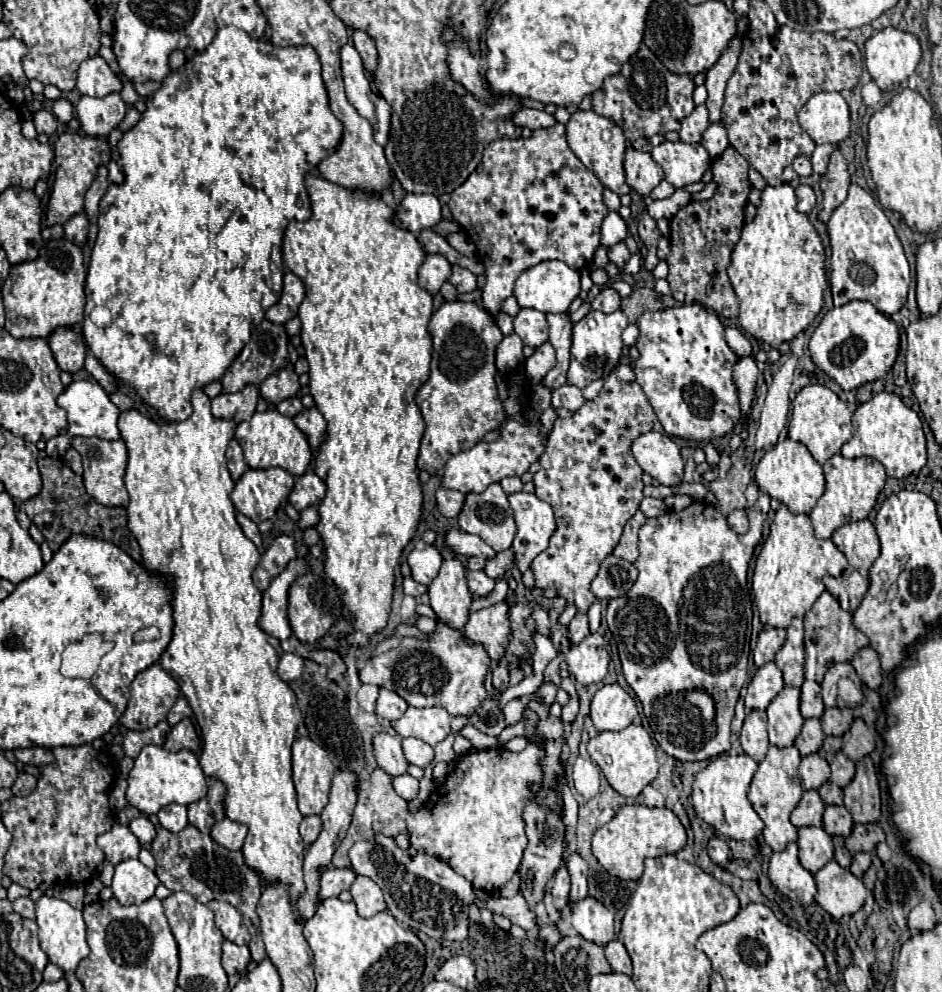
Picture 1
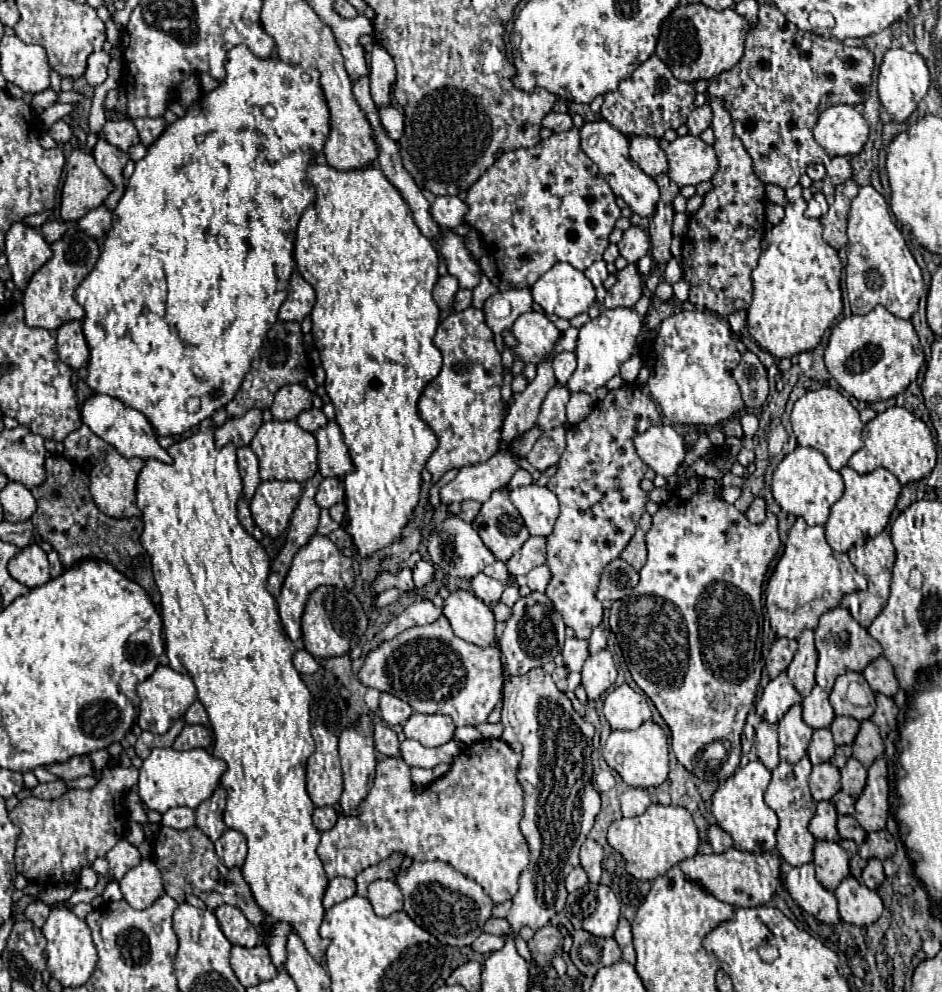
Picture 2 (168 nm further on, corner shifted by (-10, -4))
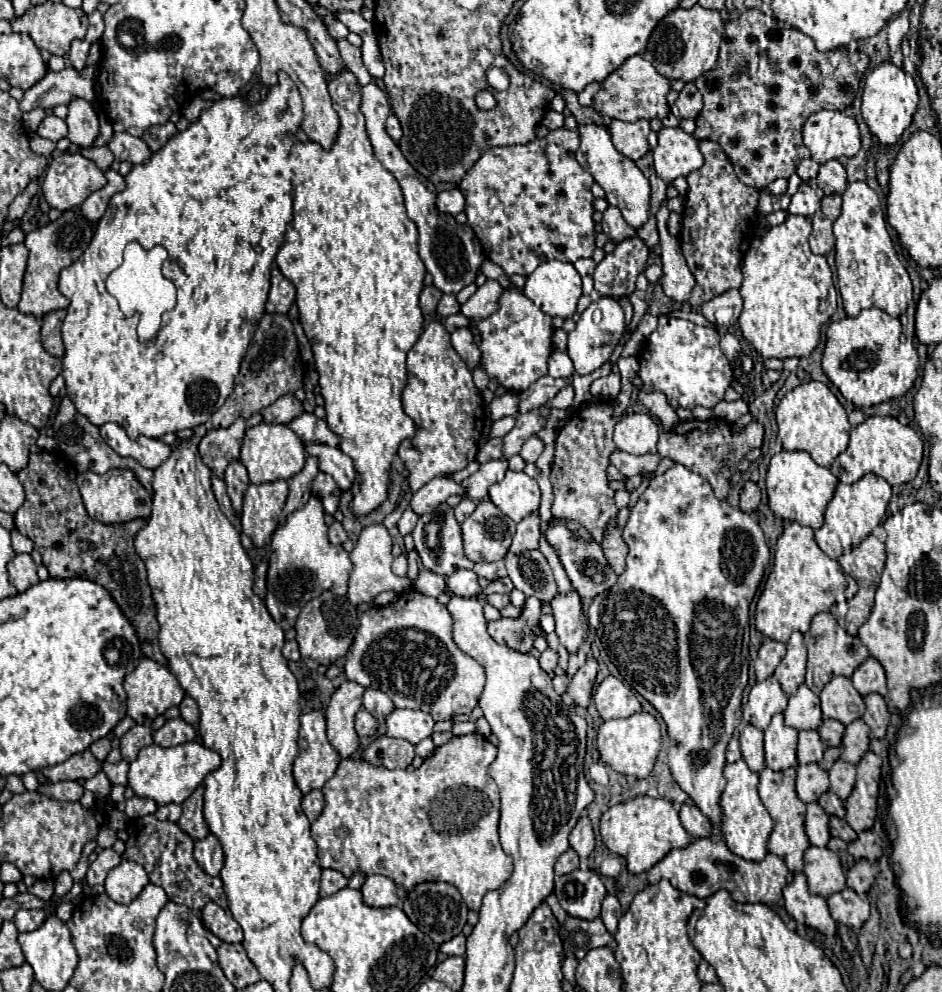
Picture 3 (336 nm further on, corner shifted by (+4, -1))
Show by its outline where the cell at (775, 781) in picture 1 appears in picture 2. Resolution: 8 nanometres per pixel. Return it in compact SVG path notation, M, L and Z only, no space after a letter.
M804 756L796 764L788 764L786 760L780 760L780 764L772 770L772 782L764 794L764 802L776 812L780 826L776 832L778 838L778 852L784 862L790 866L802 866L812 860L812 850L816 844L816 838L808 832L808 822L816 812L816 802L808 788L808 774L812 771L812 764L808 756Z

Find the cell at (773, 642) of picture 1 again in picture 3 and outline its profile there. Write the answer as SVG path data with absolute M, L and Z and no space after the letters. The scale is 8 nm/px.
M778 641L762 643L762 647L758 651L756 665L754 665L758 681L764 681L766 677L770 677L774 673L774 669L778 667L778 663L782 661L784 655L786 655L786 645L784 643L778 643Z

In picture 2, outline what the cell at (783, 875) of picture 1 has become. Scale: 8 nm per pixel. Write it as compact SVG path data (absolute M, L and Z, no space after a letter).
M808 862L804 866L792 868L784 880L786 890L794 898L794 902L804 908L814 918L836 924L840 920L838 908L836 908L836 896L834 892L826 890L816 878L814 878L814 864Z

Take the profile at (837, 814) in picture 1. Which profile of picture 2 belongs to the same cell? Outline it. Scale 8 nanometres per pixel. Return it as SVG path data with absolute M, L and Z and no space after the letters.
M838 816L838 832L840 838L850 838L856 844L862 844L866 838L866 830L858 824L858 820L854 816Z

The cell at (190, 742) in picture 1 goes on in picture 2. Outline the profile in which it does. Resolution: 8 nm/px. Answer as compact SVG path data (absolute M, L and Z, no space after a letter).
M186 724L172 748L174 750L192 750L192 748L210 748L210 746L212 746L212 732L206 726Z

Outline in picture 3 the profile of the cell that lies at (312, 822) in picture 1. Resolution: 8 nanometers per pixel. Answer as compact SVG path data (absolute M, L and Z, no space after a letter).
M320 789L310 791L308 795L304 795L304 799L302 799L302 811L306 813L306 817L310 821L316 821L322 809L324 809L324 795L322 795Z

